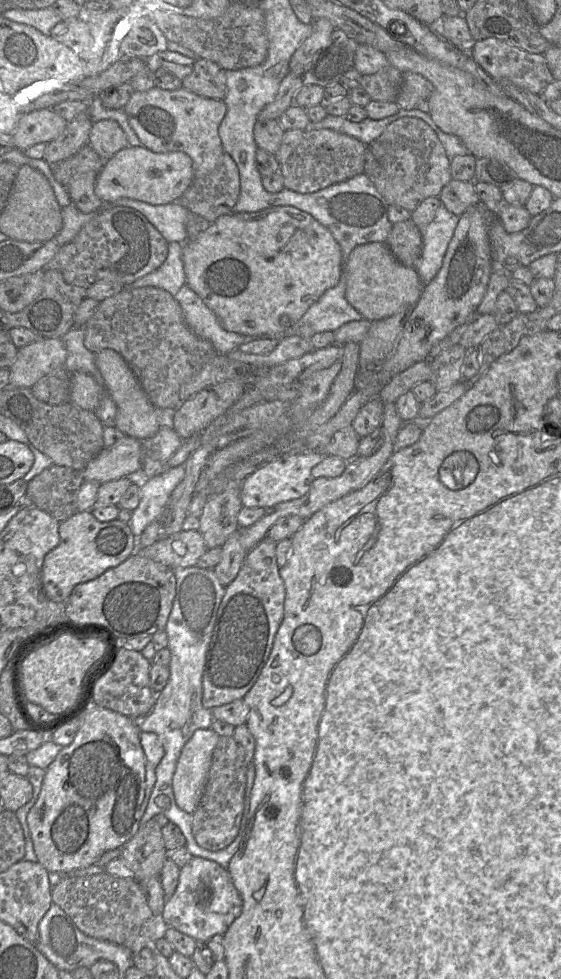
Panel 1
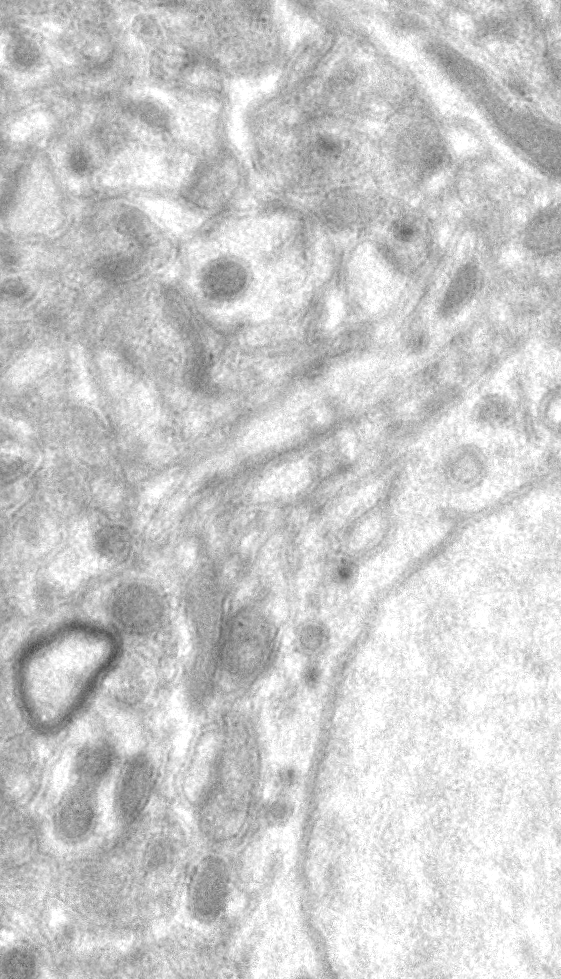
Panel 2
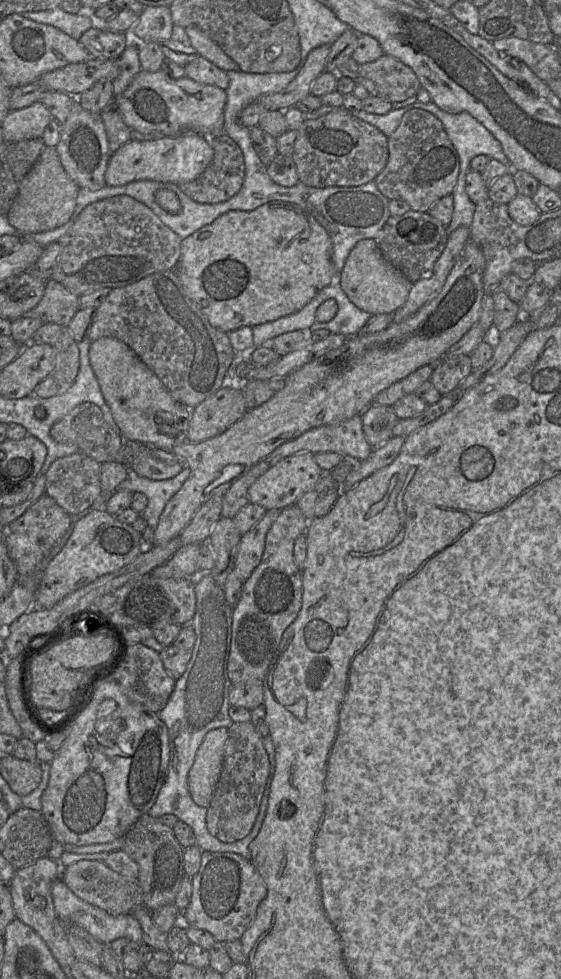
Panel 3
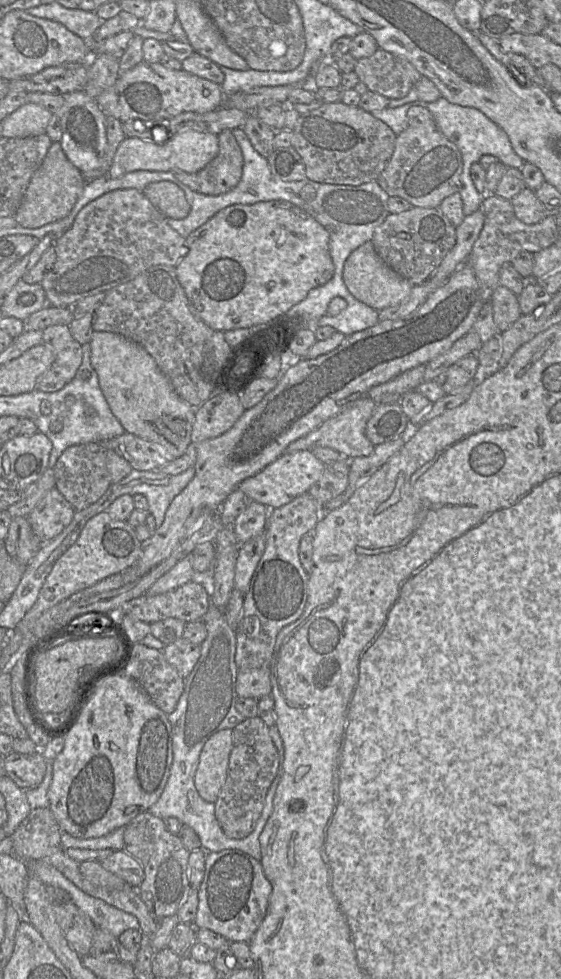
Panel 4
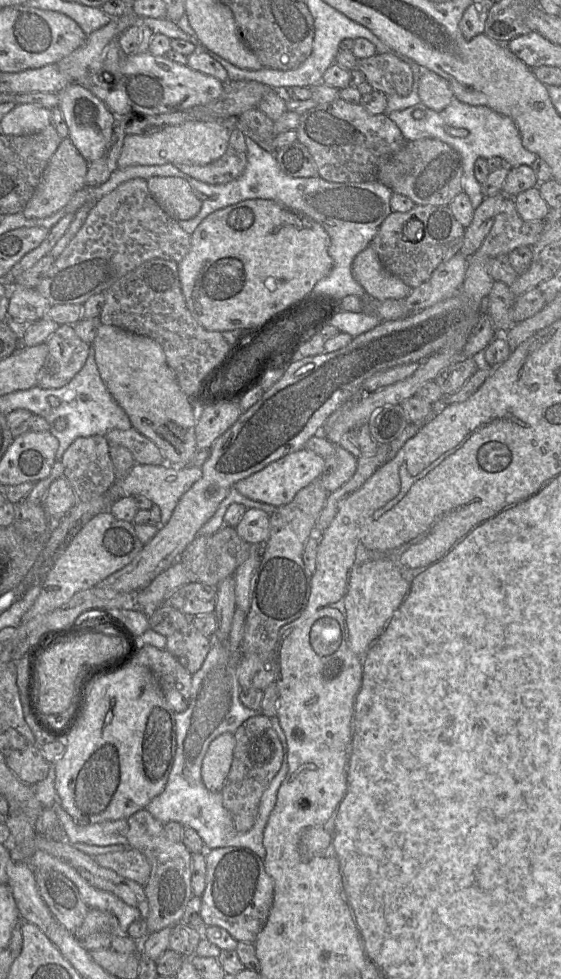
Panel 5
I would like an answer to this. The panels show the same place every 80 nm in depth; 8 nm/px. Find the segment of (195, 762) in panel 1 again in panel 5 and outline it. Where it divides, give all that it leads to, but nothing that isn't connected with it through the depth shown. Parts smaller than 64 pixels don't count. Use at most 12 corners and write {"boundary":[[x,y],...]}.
{"boundary":[[233,733],[209,745],[201,778],[210,791],[221,792],[231,768]]}

